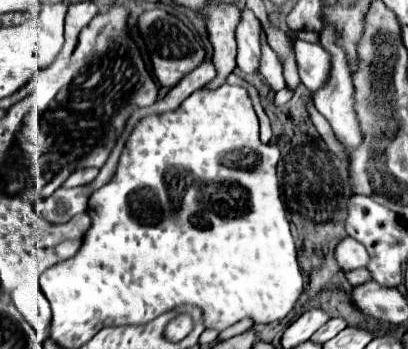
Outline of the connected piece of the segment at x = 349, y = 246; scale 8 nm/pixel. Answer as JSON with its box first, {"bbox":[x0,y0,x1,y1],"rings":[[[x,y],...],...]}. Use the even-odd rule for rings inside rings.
{"bbox":[334,237,368,271],"rings":[[[344,237],[334,247],[334,257],[336,257],[340,269],[344,269],[344,271],[366,267],[366,263],[368,263],[368,253],[366,253],[364,245],[356,243],[352,237]]]}

